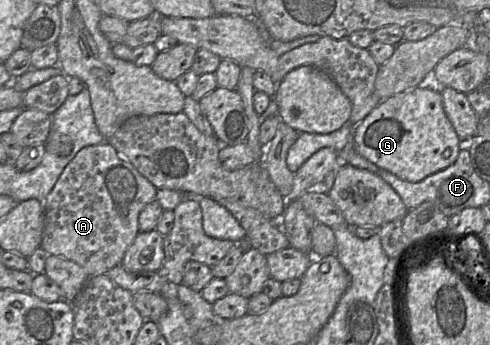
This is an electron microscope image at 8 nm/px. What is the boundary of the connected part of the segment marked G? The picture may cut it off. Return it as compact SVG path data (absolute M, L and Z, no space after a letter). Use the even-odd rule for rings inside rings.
M430 84L382 101L353 128L355 149L362 157L411 183L451 166L460 152L460 140L445 114L440 88Z

